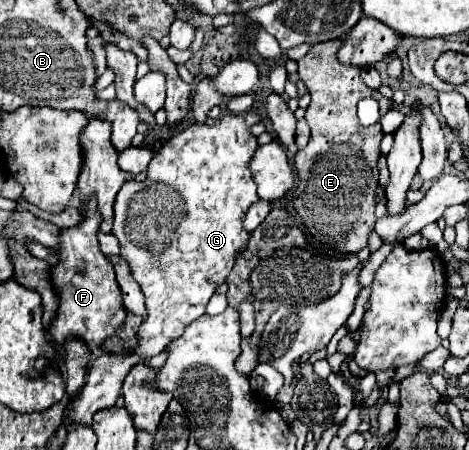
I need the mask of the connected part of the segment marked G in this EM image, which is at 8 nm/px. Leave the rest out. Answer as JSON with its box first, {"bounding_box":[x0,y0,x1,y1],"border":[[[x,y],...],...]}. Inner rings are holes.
{"bounding_box":[66,110,262,424],"border":[[[248,110],[242,114],[222,114],[214,126],[198,126],[192,124],[172,136],[164,148],[152,158],[148,166],[148,176],[144,182],[126,182],[116,196],[116,218],[114,218],[114,236],[120,242],[122,256],[132,268],[134,280],[140,284],[142,294],[146,296],[148,316],[136,330],[136,346],[124,348],[120,354],[106,352],[94,358],[86,386],[76,398],[70,398],[66,404],[66,414],[76,424],[92,424],[92,416],[98,410],[110,408],[116,404],[120,396],[120,388],[128,372],[136,364],[148,362],[152,356],[160,354],[190,320],[196,320],[206,312],[206,304],[210,296],[216,292],[220,284],[226,282],[234,260],[242,254],[250,234],[242,228],[242,216],[252,204],[259,200],[256,184],[252,180],[252,172],[248,168],[254,152],[258,150],[256,136],[250,132],[254,124],[262,118],[256,110]]]}

